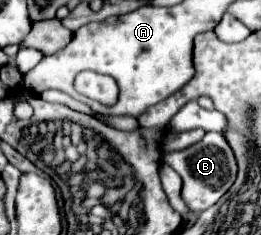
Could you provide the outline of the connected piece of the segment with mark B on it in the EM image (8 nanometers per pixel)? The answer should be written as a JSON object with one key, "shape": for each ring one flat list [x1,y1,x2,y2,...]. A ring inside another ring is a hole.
{"shape":[[206,133,200,143,188,147,188,149,162,153,162,161,166,161,166,165,170,165,176,173,180,173,180,177,184,181,182,199,196,213,212,207,232,187,232,183,236,179,234,153,220,133]]}

